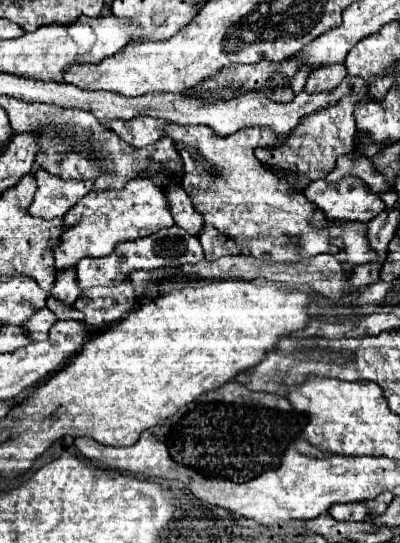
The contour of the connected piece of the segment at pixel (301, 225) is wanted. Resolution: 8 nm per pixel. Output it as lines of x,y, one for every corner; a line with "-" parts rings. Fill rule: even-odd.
171,125
165,127
165,133
177,143
195,145
199,149
199,155
209,159
209,163
217,169
219,177
209,175
203,169
203,165
191,161
189,153
183,153
185,163
183,189
187,191
195,211
203,215
205,225
213,225
221,235
229,237
235,245
239,245
245,255
263,261
299,261
319,253
331,253
341,263
351,265
371,263
377,259
377,253
373,253
373,249
369,247
365,223
331,219
327,227
315,227
311,223
313,205
305,201
305,195
293,191
285,179
275,177
253,157
255,147
271,147
271,141
275,141
275,133
271,133
271,129
245,129
235,135
217,137
215,133
211,133
211,129
203,125
199,127
-
293,237
299,237
297,243
293,241
-
335,237
343,239
341,249
331,245
331,239
-
359,245
363,247
361,257

